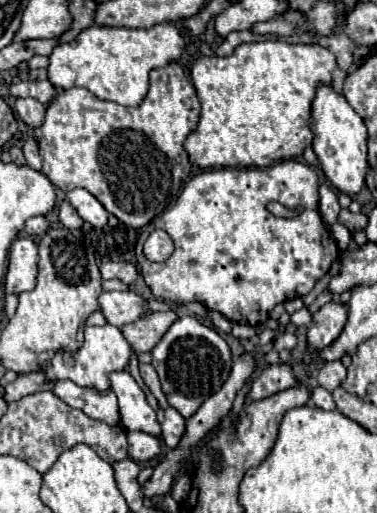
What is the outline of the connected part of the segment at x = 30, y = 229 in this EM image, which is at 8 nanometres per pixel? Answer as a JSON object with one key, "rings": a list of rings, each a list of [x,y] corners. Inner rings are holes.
{"rings":[[[32,217],[32,219],[26,221],[26,227],[24,227],[24,231],[26,231],[30,237],[42,237],[42,235],[46,233],[46,229],[48,229],[46,217]]]}

